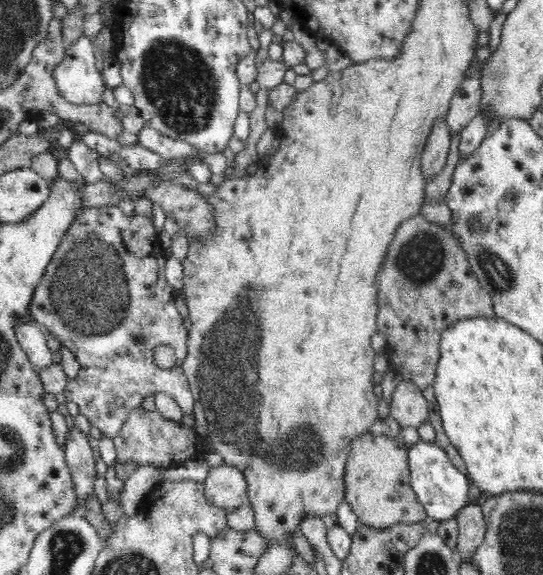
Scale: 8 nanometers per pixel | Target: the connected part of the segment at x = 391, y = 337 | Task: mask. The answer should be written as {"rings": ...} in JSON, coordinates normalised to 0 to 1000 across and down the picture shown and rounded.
{"rings":[[[777,372],[757,377],[738,393],[720,421],[716,442],[698,485],[698,539],[694,546],[696,574],[709,581],[716,640],[740,661],[761,663],[781,677],[799,668],[808,623],[812,623],[816,577],[834,562],[864,553],[917,553],[908,517],[888,501],[864,443],[853,433],[849,417],[825,395],[794,384]]]}

